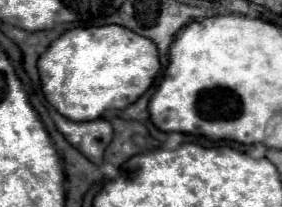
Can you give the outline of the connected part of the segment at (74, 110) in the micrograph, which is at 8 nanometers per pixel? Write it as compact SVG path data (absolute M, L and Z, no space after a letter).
M123 26L73 28L59 36L37 62L43 94L49 104L73 122L91 122L107 110L123 110L137 102L161 70L157 46Z

